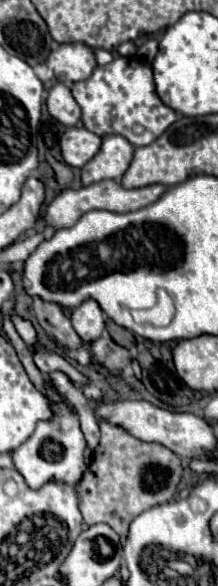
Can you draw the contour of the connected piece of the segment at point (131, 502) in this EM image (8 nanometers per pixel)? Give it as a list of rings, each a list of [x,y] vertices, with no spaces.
[[[100,422],[100,432],[102,432],[102,438],[100,438],[98,448],[92,454],[92,462],[86,468],[82,480],[74,486],[74,490],[78,494],[84,524],[88,524],[88,526],[92,526],[92,524],[108,524],[118,534],[126,534],[130,522],[138,514],[142,514],[144,510],[148,510],[152,506],[164,504],[174,496],[176,486],[180,482],[180,476],[182,476],[182,464],[180,464],[180,458],[176,454],[172,454],[166,446],[140,442],[140,440],[132,438],[128,432],[124,432],[124,430],[116,428],[116,426],[108,426],[106,422]]]

